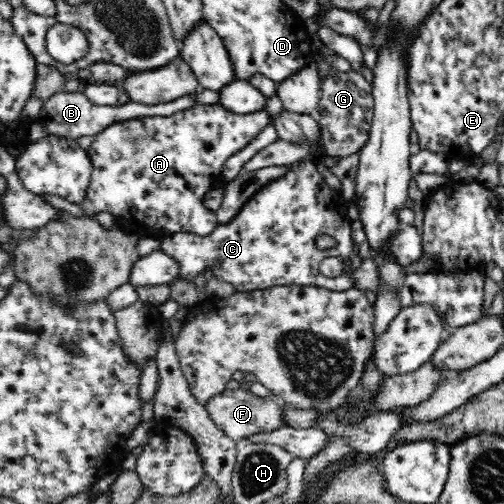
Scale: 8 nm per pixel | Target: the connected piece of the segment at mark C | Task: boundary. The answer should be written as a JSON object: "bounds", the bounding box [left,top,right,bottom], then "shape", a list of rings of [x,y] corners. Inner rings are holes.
{"bounds":[160,158,356,292],"shape":[[[312,158],[293,163],[286,176],[262,186],[232,222],[219,224],[208,236],[176,232],[161,237],[160,251],[172,257],[177,267],[176,275],[168,282],[169,287],[179,278],[194,282],[209,267],[214,269],[214,276],[224,279],[240,292],[296,285],[338,292],[354,287],[350,256],[356,254],[356,245],[351,234],[353,220],[348,217],[345,207],[346,193],[332,189],[316,164]],[[319,235],[334,238],[336,246],[320,250],[315,240]],[[332,257],[342,259],[348,269],[338,278],[320,273],[320,264]]]}

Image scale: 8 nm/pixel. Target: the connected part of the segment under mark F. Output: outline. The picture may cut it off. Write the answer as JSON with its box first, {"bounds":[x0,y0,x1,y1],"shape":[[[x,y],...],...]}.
{"bounds":[204,388,284,440],"shape":[[[241,388],[224,389],[224,392],[213,396],[204,405],[214,424],[224,431],[226,436],[234,440],[248,438],[259,432],[270,432],[282,428],[282,424],[284,424],[284,409],[282,409],[282,404],[278,399],[258,397]]]}

